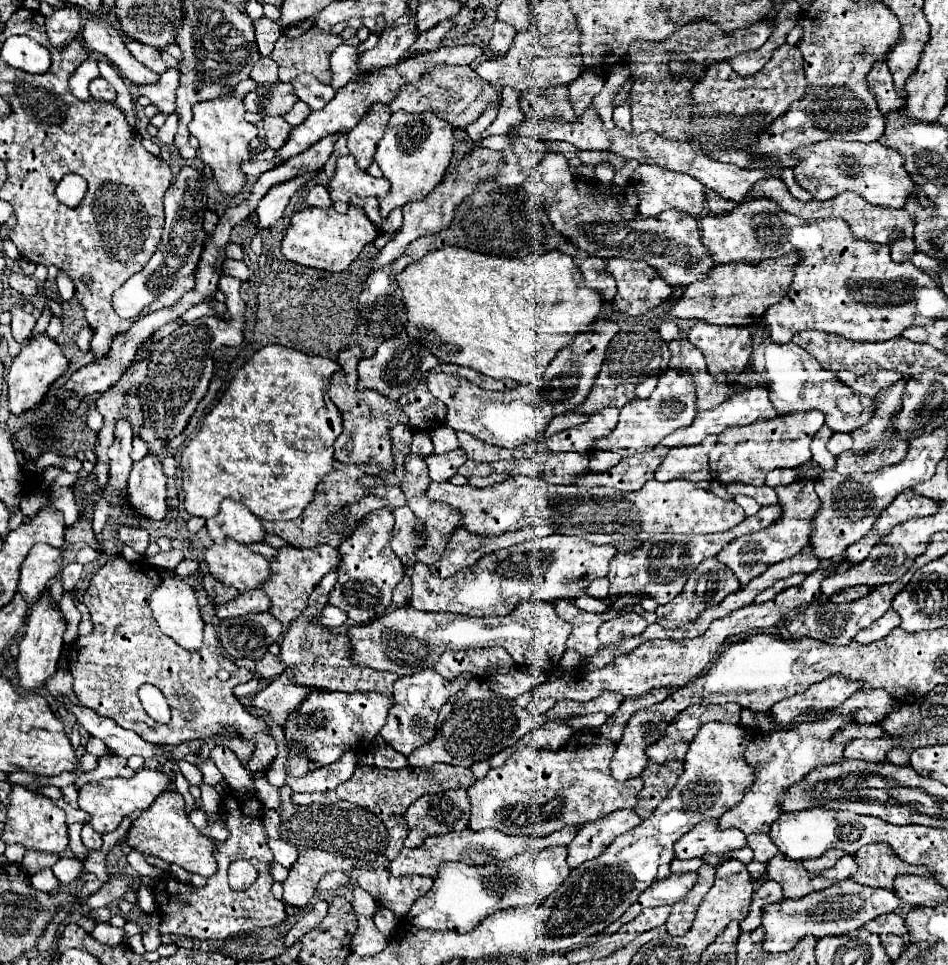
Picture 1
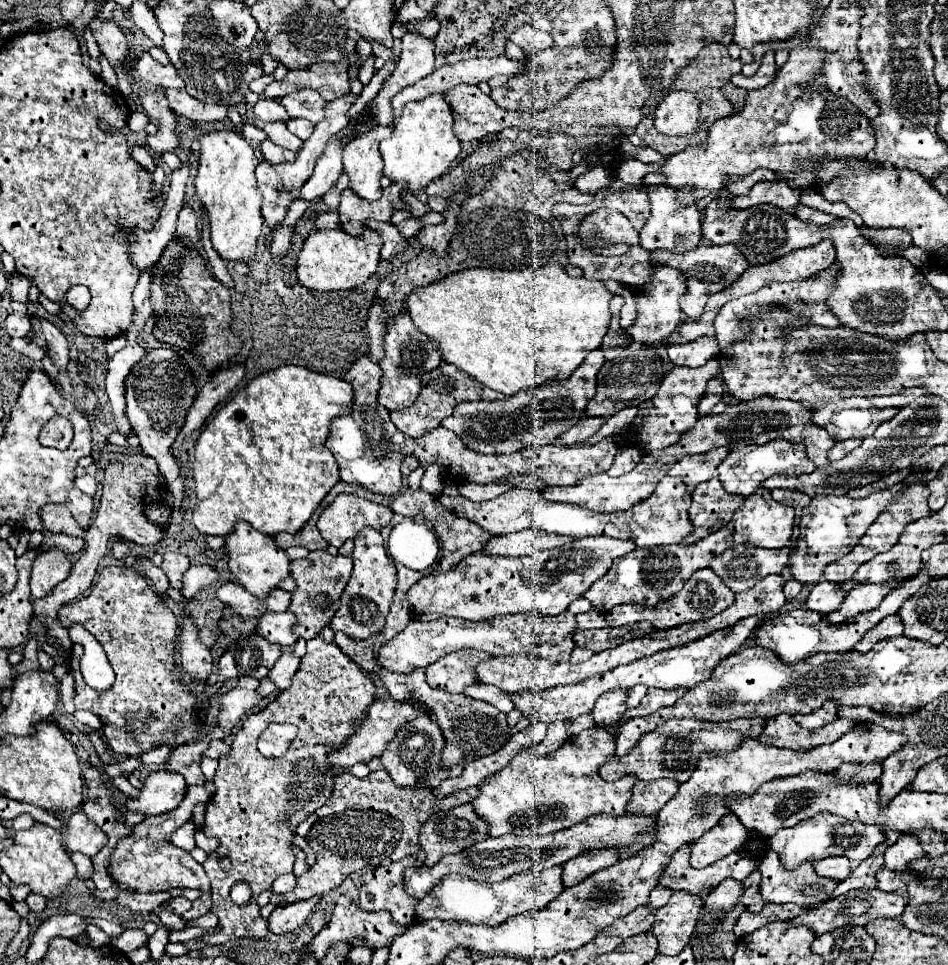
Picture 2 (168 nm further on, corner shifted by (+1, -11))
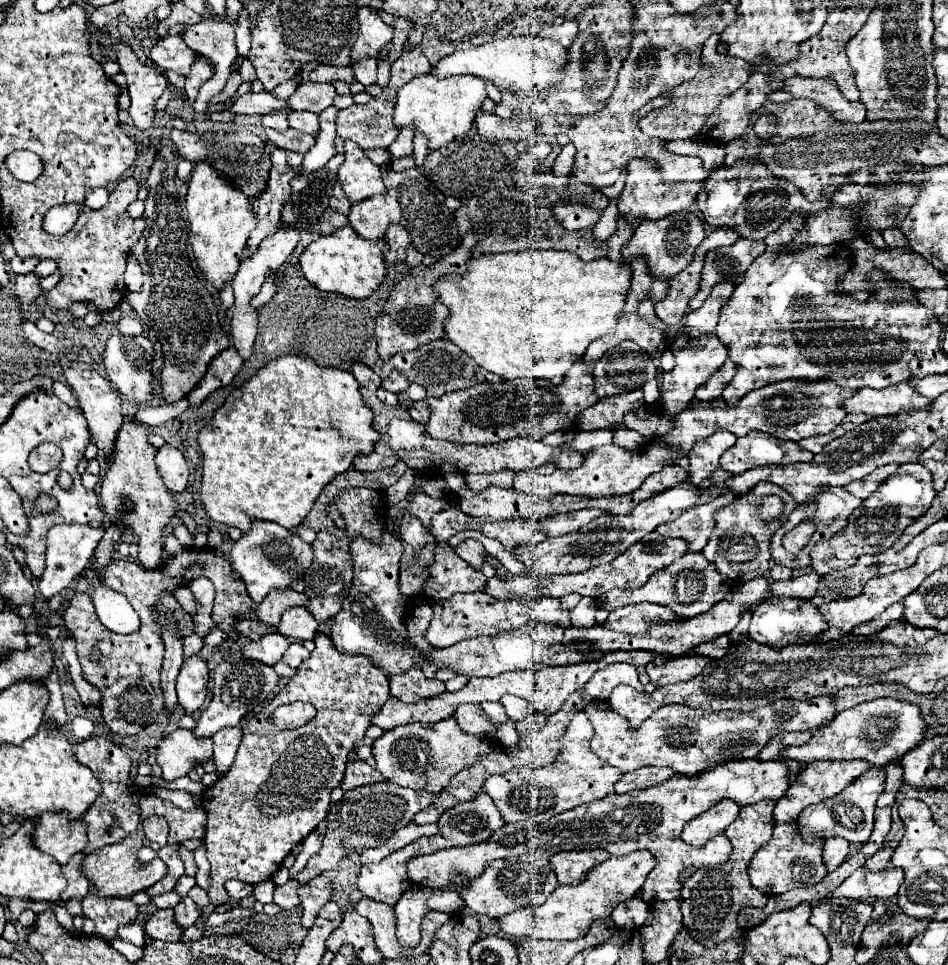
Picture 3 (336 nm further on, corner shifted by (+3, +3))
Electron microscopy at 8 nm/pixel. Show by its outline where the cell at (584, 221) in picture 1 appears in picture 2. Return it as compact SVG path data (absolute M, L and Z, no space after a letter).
M727 243L727 245L719 245L719 247L707 247L701 245L697 247L697 251L689 251L685 255L665 255L665 251L657 251L657 255L651 255L653 265L671 265L675 269L685 271L687 275L687 295L681 301L681 309L687 311L687 315L691 315L691 311L701 311L705 309L707 303L707 295L713 295L717 291L723 291L725 287L733 285L743 273L745 269L751 265L745 255L741 255L741 251Z

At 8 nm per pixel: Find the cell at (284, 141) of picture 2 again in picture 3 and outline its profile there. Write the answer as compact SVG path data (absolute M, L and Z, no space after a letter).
M291 127L285 133L277 133L277 129L267 129L267 137L273 145L289 149L289 151L297 151L297 153L307 153L315 143L311 135L303 135Z

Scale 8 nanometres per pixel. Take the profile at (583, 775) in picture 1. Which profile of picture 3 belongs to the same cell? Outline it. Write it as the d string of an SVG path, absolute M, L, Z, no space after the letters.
M579 711L573 715L569 727L565 729L559 741L561 745L559 755L555 757L553 763L545 767L521 767L509 773L487 777L483 787L495 801L505 823L517 823L517 821L545 823L553 815L597 801L615 791L613 785L621 779L621 773L615 767L609 767L603 759L599 759L591 751L589 741L593 737L593 731L595 729L587 713Z

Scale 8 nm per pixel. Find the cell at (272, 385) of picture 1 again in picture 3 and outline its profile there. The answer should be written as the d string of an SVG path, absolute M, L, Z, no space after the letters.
M281 355L279 359L269 361L265 367L261 367L245 385L241 385L237 391L233 391L225 403L213 413L213 417L207 421L207 425L199 431L197 443L201 447L203 453L203 477L201 477L201 503L203 509L207 513L209 519L217 521L217 523L225 523L229 527L237 527L243 533L249 531L249 523L251 517L255 519L265 519L265 521L275 521L287 529L297 527L307 513L311 511L315 499L319 497L321 489L339 473L347 471L351 467L351 461L357 453L371 453L375 441L379 439L379 433L371 427L371 419L373 413L371 409L363 403L361 393L359 393L359 385L355 381L355 377L349 371L343 369L335 369L335 367L321 367L317 363L313 363L311 359L303 359L299 355Z

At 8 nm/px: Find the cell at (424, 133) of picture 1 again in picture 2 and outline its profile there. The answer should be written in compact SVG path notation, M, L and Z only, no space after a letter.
M431 93L421 101L407 103L401 117L393 125L393 135L381 141L385 175L391 181L407 181L411 193L425 189L429 181L441 177L461 153L461 141L453 133L453 109L443 93Z

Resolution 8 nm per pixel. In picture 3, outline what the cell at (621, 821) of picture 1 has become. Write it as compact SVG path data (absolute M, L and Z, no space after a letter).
M603 849L593 851L561 851L551 857L553 871L557 873L559 883L579 883L587 871L609 859L609 853Z

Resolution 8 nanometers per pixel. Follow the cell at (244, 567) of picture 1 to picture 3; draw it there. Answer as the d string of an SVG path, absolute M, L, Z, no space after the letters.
M275 589L275 593L269 593L263 603L255 605L255 615L259 621L277 625L281 619L281 613L287 607L293 605L305 605L307 597L303 593L297 593L295 589Z

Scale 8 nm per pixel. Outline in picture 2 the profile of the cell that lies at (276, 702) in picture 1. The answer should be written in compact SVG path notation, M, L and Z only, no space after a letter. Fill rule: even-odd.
M311 639L307 641L307 655L301 659L301 667L293 679L293 685L287 691L281 691L275 701L271 701L263 711L247 717L243 721L243 727L235 735L235 743L231 745L231 755L219 759L219 767L215 773L215 787L217 791L207 801L205 811L205 823L203 833L207 837L219 839L219 847L213 855L209 855L203 863L203 869L211 881L211 893L213 893L213 907L211 913L219 919L219 931L201 937L209 945L223 945L231 939L239 937L261 937L267 935L267 921L259 915L257 897L263 891L269 891L273 881L283 875L291 873L295 865L295 853L293 853L293 837L299 823L303 823L311 813L315 813L321 805L327 803L327 799L333 795L333 779L335 779L335 765L327 759L329 753L339 751L345 747L349 735L355 733L355 725L365 719L365 711L375 701L375 683L363 671L357 663L353 663L335 643L327 643L323 639ZM269 723L293 723L299 727L299 733L295 741L291 743L289 751L279 759L267 759L257 751L257 739L265 731ZM219 859L229 859L231 869L221 869ZM235 883L247 883L251 887L251 899L245 905L235 905L229 897L231 887Z

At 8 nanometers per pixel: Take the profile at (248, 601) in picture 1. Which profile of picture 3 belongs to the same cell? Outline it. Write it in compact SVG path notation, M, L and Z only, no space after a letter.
M305 607L287 609L287 613L283 613L277 625L277 631L291 641L313 639L315 633L319 631L319 621L315 621Z

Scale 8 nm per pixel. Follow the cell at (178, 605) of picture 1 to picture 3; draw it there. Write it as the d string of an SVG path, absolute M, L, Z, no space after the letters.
M201 653L191 655L183 661L177 677L177 697L187 713L193 713L203 707L207 695L207 681L209 669L207 661L201 659Z

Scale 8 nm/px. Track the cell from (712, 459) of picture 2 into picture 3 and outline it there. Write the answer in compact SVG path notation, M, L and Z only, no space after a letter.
M723 431L713 433L703 441L697 441L691 453L687 453L691 483L699 485L703 479L707 479L711 471L719 467L719 457L723 455L723 451L727 451L735 441L737 437L733 433L723 433Z

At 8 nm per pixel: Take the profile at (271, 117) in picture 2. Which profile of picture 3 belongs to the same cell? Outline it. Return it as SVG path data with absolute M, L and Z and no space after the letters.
M279 109L279 111L271 111L271 113L263 115L263 125L271 127L271 129L277 129L277 131L285 131L289 127L289 123L287 123L287 111Z

